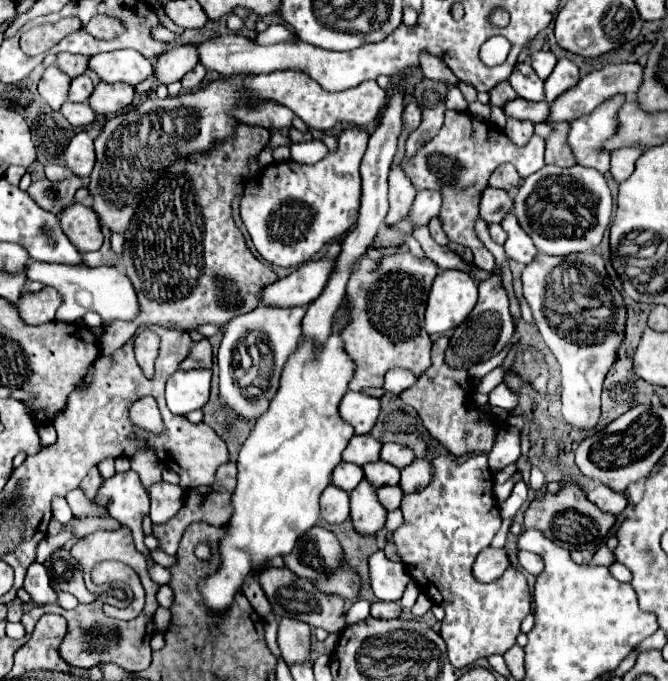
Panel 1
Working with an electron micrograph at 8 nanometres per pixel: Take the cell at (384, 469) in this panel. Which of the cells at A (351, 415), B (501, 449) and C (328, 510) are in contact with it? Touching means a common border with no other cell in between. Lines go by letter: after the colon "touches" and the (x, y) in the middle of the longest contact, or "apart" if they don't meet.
A: apart
B: apart
C: apart

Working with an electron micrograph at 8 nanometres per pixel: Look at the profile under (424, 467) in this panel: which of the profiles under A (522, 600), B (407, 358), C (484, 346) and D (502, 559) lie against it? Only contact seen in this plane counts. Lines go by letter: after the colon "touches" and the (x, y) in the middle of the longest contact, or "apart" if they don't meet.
A: touches (428, 484)
B: apart
C: apart
D: apart

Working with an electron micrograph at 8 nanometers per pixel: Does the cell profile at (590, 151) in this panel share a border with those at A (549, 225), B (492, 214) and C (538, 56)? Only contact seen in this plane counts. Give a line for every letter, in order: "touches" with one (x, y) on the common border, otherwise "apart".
A: touches (591, 167)
B: apart
C: apart

